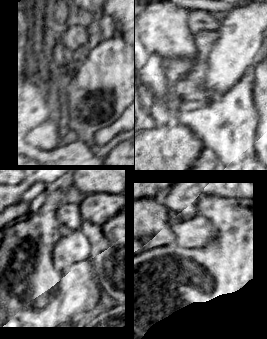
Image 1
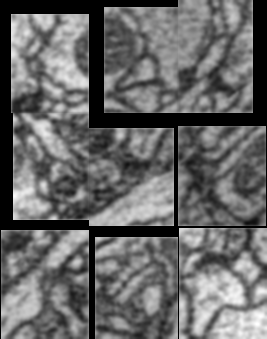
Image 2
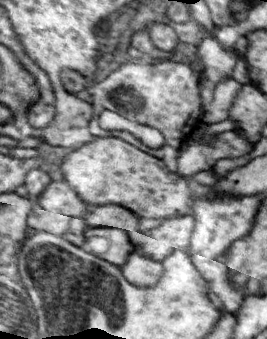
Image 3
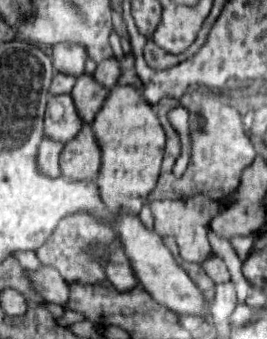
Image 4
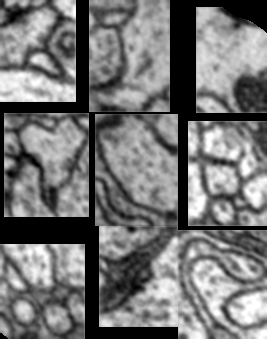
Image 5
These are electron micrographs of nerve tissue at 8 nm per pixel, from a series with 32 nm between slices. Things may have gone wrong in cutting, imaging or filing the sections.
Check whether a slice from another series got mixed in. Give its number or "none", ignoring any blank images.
2

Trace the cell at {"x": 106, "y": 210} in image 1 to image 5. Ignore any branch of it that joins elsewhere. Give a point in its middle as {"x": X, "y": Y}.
{"x": 221, "y": 180}

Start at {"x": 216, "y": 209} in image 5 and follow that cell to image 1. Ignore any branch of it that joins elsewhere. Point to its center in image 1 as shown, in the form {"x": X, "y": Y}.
{"x": 68, "y": 213}

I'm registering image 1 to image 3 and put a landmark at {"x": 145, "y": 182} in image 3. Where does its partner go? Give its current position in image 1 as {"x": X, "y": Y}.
{"x": 148, "y": 155}

